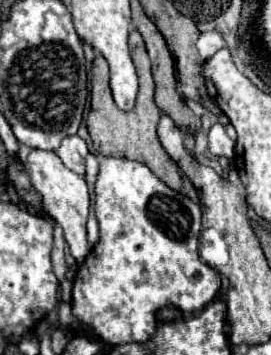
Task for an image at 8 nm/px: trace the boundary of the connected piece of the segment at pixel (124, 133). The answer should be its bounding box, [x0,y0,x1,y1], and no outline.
[87,29,187,193]

